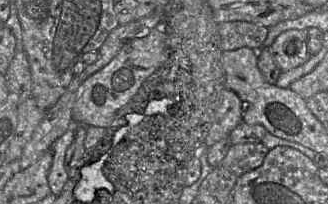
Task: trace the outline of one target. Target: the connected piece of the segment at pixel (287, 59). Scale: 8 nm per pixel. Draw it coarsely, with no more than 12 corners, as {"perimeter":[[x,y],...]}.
{"perimeter":[[306,29],[283,31],[268,48],[281,71],[310,58]]}

